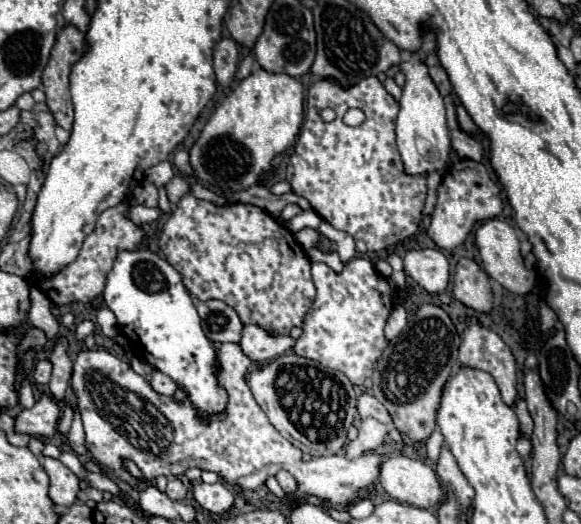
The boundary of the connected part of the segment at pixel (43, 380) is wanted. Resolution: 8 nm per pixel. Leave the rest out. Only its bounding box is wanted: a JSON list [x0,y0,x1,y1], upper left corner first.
[34,360,52,384]

